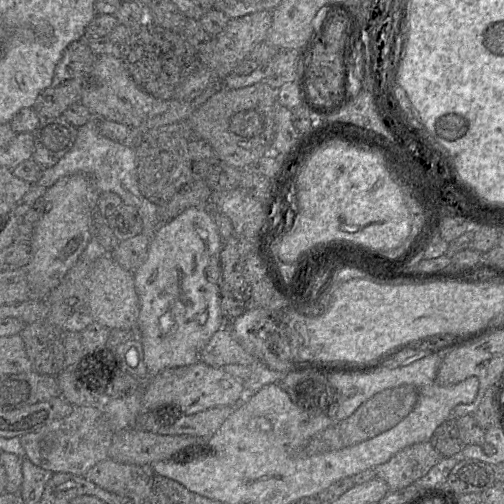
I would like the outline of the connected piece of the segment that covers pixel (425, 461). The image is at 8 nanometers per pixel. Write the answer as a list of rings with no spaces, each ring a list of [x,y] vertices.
[[[425,441],[398,451],[374,469],[376,477],[387,483],[389,491],[395,491],[424,476],[440,458],[431,441]]]

